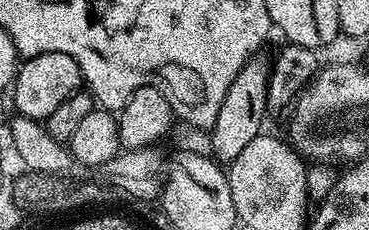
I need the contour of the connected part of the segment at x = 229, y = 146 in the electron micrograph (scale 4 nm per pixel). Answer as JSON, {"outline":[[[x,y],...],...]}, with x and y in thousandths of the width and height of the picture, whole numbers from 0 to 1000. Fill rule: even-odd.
{"outline":[[[680,243],[640,330],[640,348],[629,348],[629,365],[618,383],[618,417],[607,417],[607,452],[596,452],[596,487],[564,570],[572,652],[566,665],[593,709],[634,704],[640,678],[650,678],[650,661],[661,661],[661,639],[683,626],[683,609],[694,609],[694,591],[713,578],[710,526],[726,504],[734,274],[724,257],[699,248],[710,243]]]}

